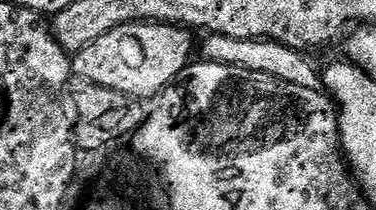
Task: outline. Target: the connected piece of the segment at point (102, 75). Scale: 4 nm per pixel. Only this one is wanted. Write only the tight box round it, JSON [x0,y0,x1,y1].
[71,22,192,99]

